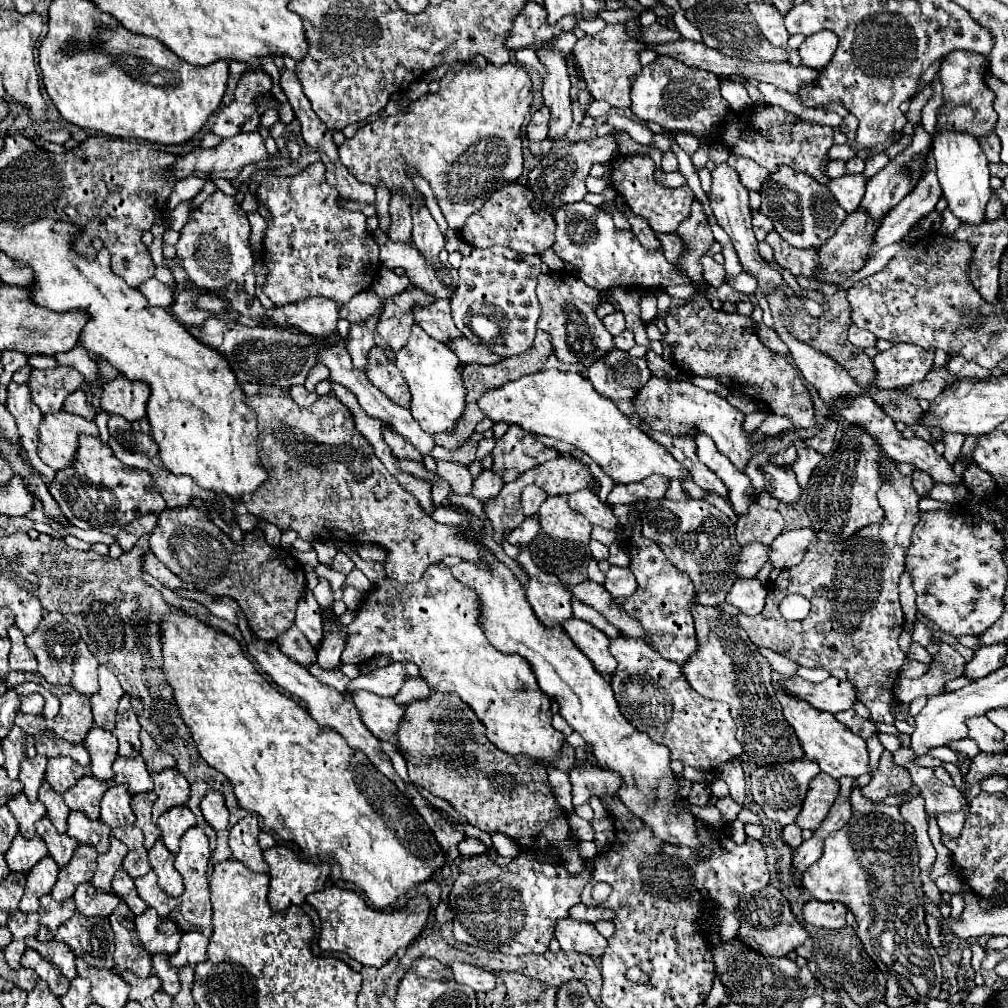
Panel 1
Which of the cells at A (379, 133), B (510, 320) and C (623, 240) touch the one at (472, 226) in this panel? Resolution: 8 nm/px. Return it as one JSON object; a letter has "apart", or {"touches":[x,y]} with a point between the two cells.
{"A":{"touches":[484,202]},"B":{"touches":[508,247]},"C":{"touches":[554,230]}}

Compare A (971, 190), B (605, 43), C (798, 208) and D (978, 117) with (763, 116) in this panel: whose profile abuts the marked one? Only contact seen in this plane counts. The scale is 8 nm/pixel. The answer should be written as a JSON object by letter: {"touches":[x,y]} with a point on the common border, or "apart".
{"A":"apart","B":{"touches":[631,85]},"C":{"touches":[799,172]},"D":"apart"}

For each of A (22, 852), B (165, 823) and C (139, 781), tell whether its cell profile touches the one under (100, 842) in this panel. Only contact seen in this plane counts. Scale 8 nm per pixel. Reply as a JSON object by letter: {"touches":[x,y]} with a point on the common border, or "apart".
{"A":"apart","B":"apart","C":"apart"}

